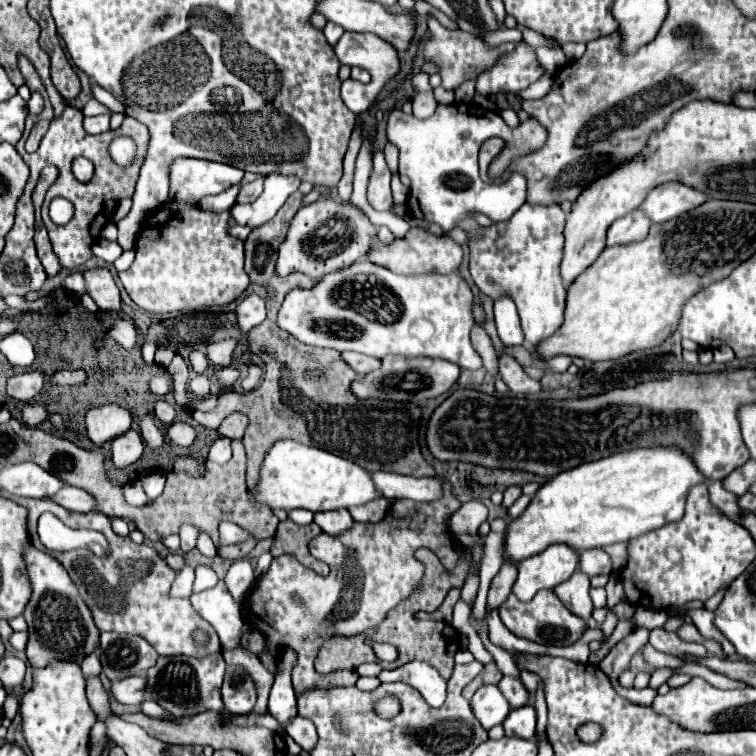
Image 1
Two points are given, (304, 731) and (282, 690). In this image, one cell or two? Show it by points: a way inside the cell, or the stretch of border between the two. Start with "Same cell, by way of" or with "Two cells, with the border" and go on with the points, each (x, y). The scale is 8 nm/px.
Two cells, with the border (285, 734), (286, 725), (289, 724), (291, 720), (294, 720), (298, 715)

